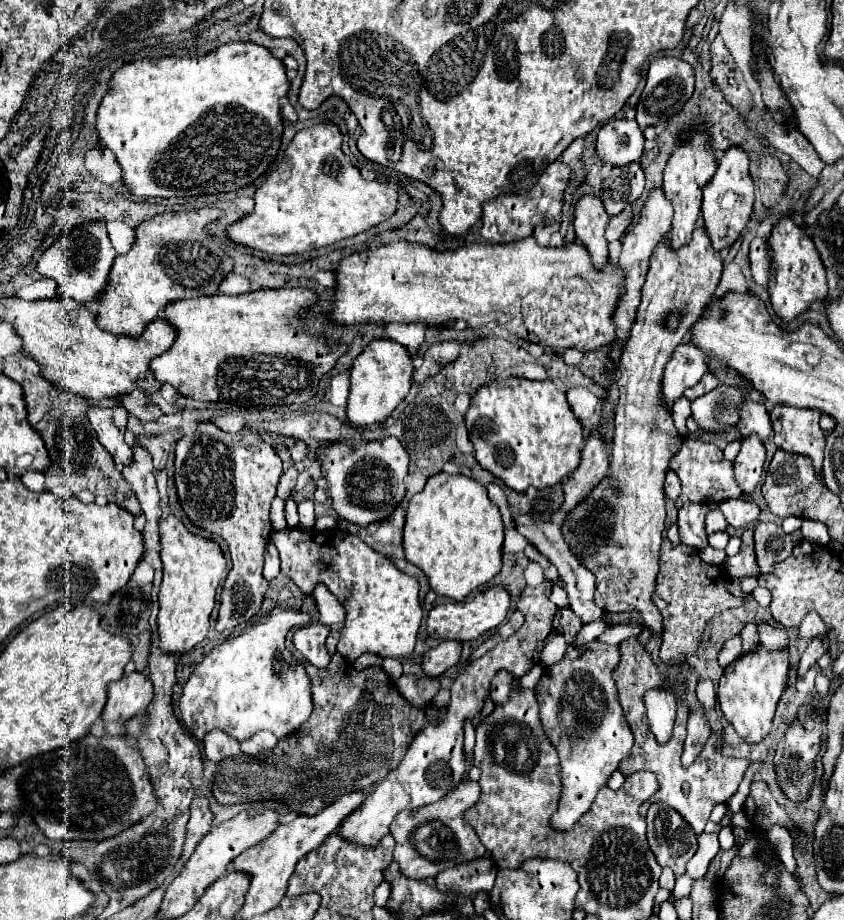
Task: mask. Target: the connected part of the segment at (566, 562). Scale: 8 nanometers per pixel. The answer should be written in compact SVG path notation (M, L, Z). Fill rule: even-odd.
M558 509L554 512L549 522L543 522L541 526L537 522L533 522L529 516L525 514L515 514L513 522L515 522L515 530L519 534L523 534L531 544L537 546L537 550L547 556L559 570L559 578L563 580L563 588L569 594L569 608L583 620L583 624L589 624L593 620L597 620L601 616L601 608L597 608L597 604L593 602L593 592L595 592L595 580L593 574L577 560L577 556L571 552L571 548L567 546L567 542L561 536L561 526L567 517L567 513Z

